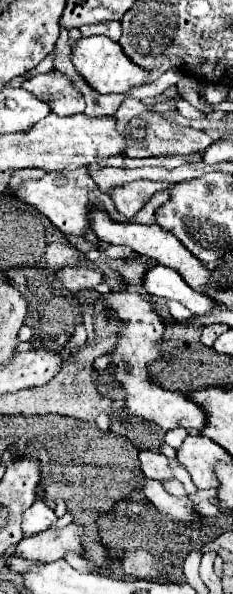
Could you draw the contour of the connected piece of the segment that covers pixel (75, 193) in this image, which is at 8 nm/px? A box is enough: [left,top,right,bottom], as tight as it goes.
[17,169,169,237]

